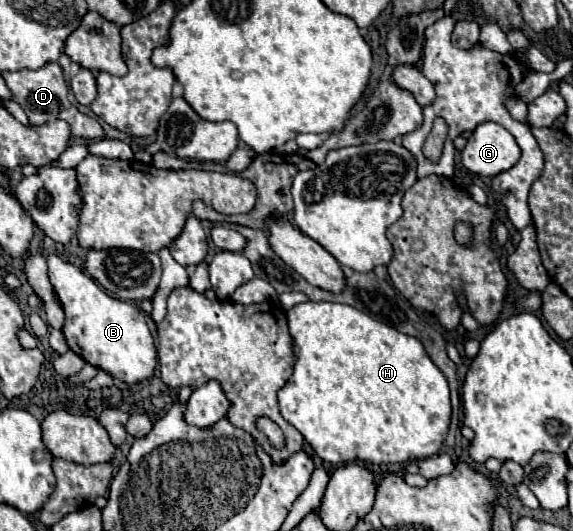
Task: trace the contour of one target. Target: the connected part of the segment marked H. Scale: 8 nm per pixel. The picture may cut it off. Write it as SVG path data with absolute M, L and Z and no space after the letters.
M336 302L296 304L286 316L294 338L296 366L292 378L278 392L280 410L284 420L304 436L324 462L404 464L438 454L450 428L450 390L444 374L434 366L420 340Z

